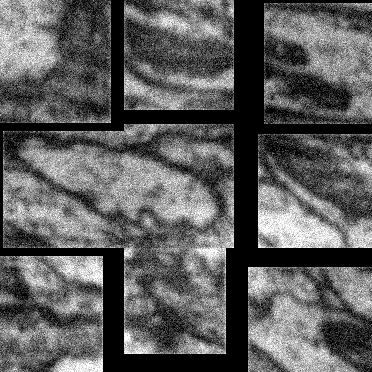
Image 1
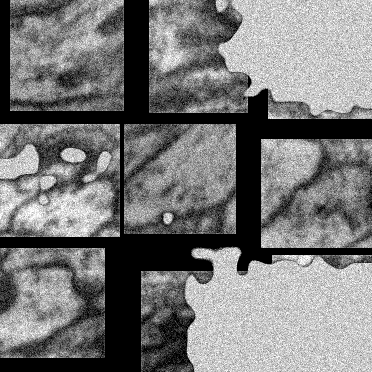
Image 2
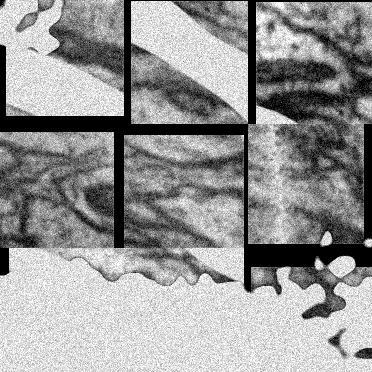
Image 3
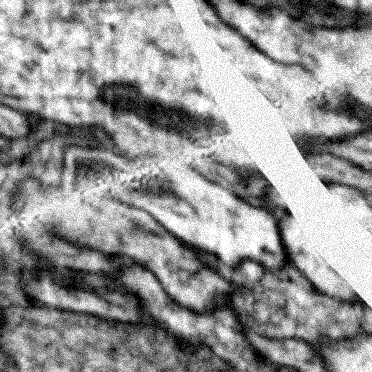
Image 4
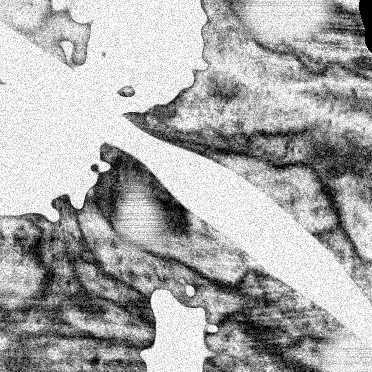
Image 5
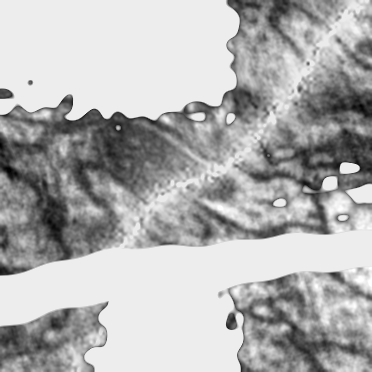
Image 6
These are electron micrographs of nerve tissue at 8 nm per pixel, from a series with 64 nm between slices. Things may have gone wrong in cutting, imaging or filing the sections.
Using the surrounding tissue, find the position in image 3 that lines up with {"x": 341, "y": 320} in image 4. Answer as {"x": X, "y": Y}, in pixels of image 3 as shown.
{"x": 217, "y": 185}

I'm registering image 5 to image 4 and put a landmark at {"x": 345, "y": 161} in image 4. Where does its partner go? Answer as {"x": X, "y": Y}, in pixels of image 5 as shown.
{"x": 341, "y": 141}

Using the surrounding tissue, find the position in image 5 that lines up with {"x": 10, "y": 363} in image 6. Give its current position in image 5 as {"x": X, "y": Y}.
{"x": 0, "y": 336}

